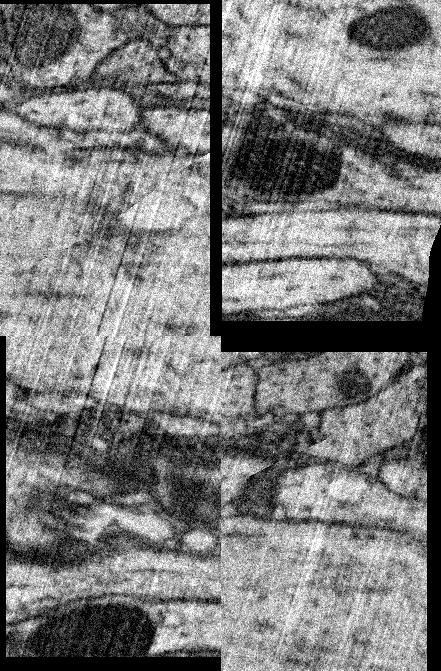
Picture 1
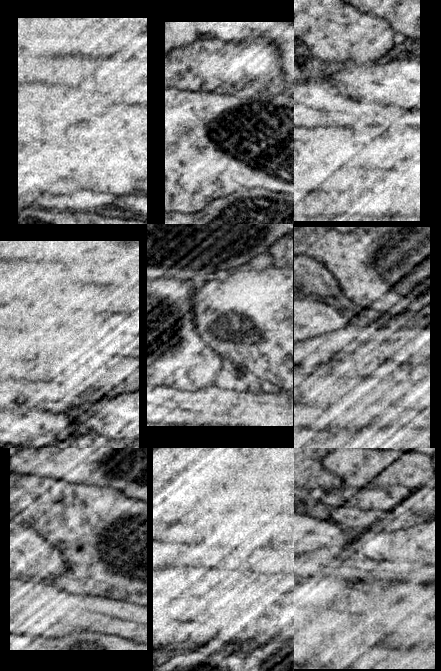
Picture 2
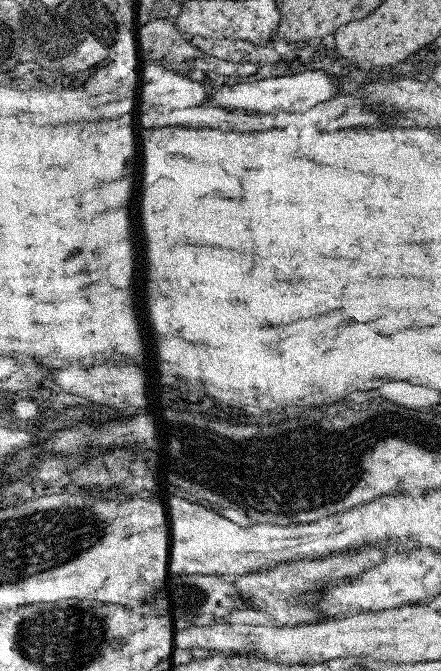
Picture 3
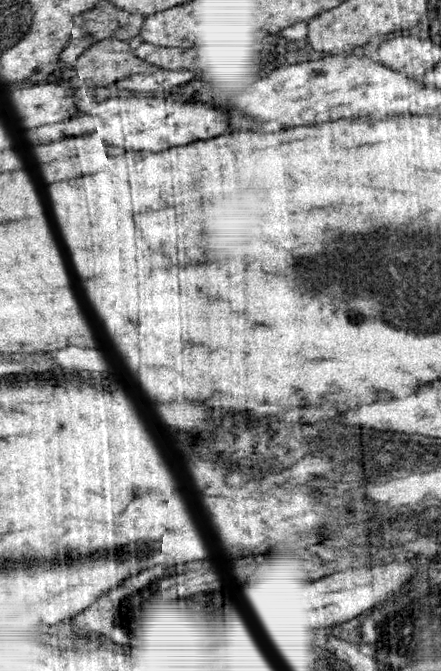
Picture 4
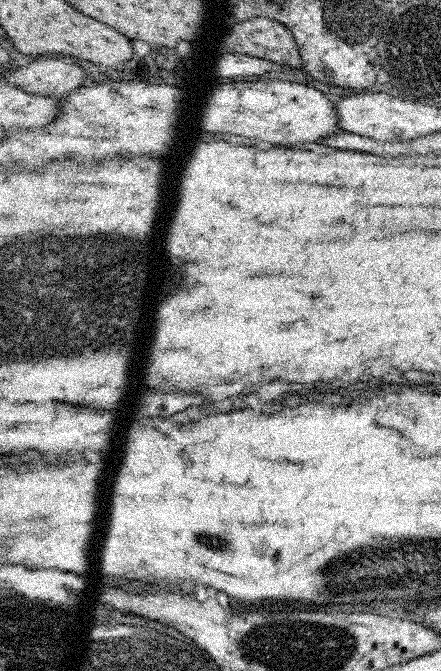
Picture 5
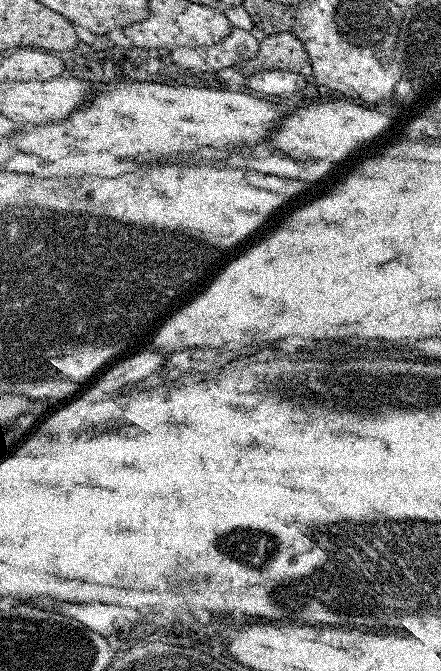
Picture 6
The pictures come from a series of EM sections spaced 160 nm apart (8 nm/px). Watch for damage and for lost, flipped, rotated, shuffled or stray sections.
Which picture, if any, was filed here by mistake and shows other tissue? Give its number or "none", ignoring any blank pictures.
none

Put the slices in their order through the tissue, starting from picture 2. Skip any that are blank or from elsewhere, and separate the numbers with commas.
2, 3, 1, 4, 5, 6

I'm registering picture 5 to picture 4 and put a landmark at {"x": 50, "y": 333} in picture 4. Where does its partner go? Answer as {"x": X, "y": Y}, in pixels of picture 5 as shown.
{"x": 398, "y": 357}

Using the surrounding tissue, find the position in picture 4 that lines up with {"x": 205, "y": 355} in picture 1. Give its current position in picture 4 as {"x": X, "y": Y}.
{"x": 229, "y": 342}

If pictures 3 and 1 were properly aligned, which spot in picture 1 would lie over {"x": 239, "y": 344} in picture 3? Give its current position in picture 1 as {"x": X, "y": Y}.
{"x": 217, "y": 370}

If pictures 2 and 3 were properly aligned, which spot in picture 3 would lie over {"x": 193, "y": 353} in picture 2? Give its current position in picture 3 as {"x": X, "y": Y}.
{"x": 231, "y": 582}

